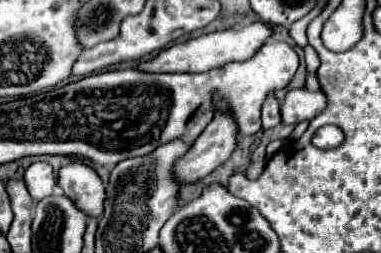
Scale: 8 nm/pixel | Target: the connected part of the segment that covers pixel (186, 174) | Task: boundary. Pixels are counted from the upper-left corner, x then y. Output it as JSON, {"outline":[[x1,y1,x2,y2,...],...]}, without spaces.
{"outline":[[219,102,217,108,219,112,209,128,205,128,187,154,175,162,173,178,177,184,195,184,233,154,237,144,237,126,227,114,223,102]]}

